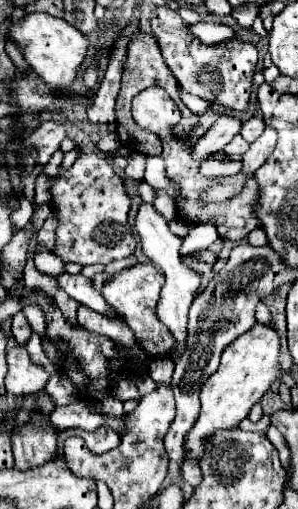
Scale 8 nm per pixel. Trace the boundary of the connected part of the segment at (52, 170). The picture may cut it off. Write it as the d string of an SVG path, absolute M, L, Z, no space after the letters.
M57 150L42 170L44 176L54 178L50 186L50 206L58 218L54 254L64 262L80 266L106 266L112 260L132 256L136 250L136 240L128 224L132 196L126 192L124 178L114 172L110 158L104 154L82 152L70 168L62 166L63 156L64 153Z

